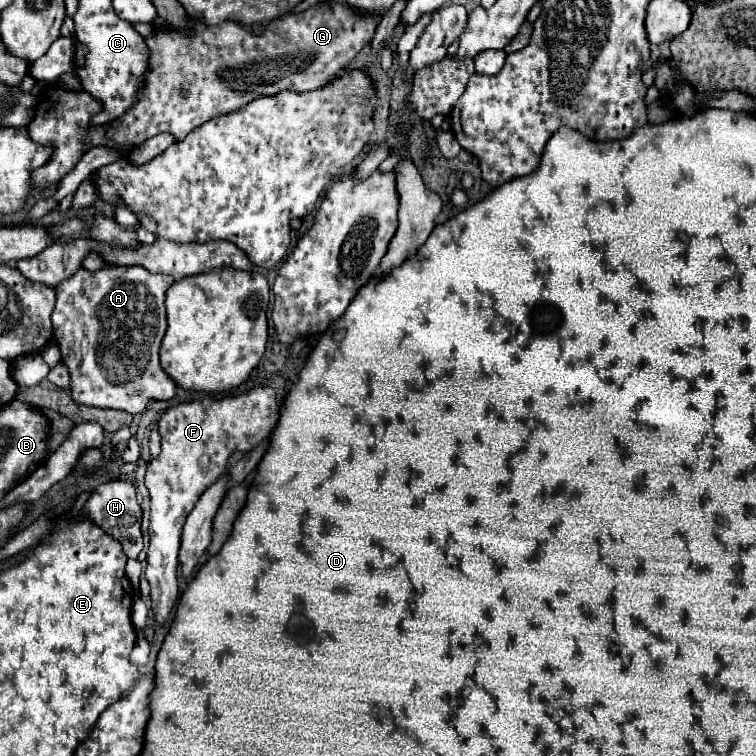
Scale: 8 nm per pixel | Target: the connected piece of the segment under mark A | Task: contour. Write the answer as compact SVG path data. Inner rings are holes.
M114 266L96 272L82 268L72 278L58 284L58 300L52 312L54 340L60 346L62 362L70 368L70 390L74 402L140 414L146 410L150 400L170 400L176 396L178 386L170 376L166 376L166 372L162 372L162 364L158 360L160 344L166 334L164 300L172 282L172 276L152 274L142 266Z

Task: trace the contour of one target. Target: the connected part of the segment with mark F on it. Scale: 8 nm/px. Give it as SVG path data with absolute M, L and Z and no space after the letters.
M258 386L238 396L204 396L192 402L180 402L176 406L170 406L162 414L158 422L158 432L162 436L162 452L158 458L154 458L148 464L144 476L144 484L150 492L150 528L148 528L150 546L148 546L148 564L144 574L152 588L152 612L160 624L164 624L178 598L178 582L176 582L178 548L180 548L180 534L186 516L192 512L200 494L226 472L230 454L234 450L248 452L254 446L258 446L276 426L278 414L280 414L280 406L276 402L276 392L270 386Z

